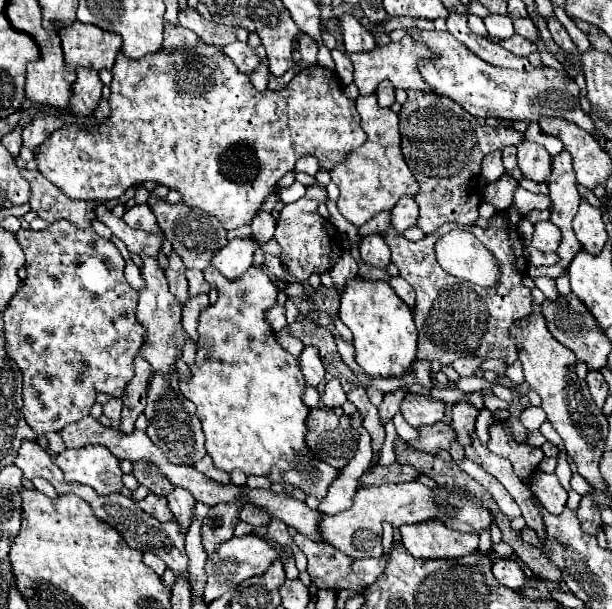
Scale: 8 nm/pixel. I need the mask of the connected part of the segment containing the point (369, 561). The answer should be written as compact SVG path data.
M304 534L294 536L296 546L306 554L308 558L308 572L312 582L318 588L336 588L336 590L352 590L352 592L362 592L364 586L372 584L382 572L387 563L387 555L378 558L364 558L364 560L352 560L352 557L340 552L333 546L328 546L326 542L316 542L306 538Z

